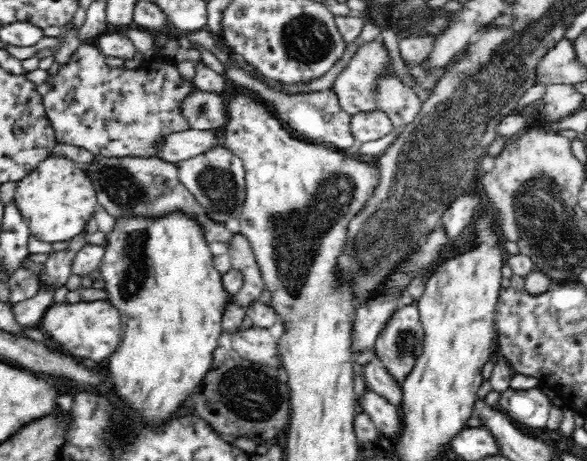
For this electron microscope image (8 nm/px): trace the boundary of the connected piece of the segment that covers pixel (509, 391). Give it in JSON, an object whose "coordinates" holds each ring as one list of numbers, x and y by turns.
{"coordinates":[[540,387,533,389,507,388,500,392,496,408,512,421,531,427,546,427,554,403]]}

